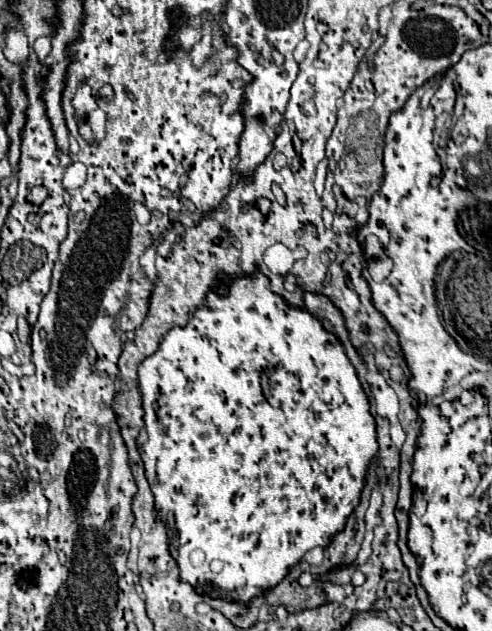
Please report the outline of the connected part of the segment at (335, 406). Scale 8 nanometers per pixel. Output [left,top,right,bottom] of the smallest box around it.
[138,271,378,603]

